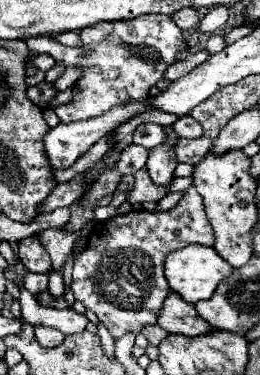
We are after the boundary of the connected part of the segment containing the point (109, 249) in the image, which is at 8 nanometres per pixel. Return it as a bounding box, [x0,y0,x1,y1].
[71,186,213,340]

